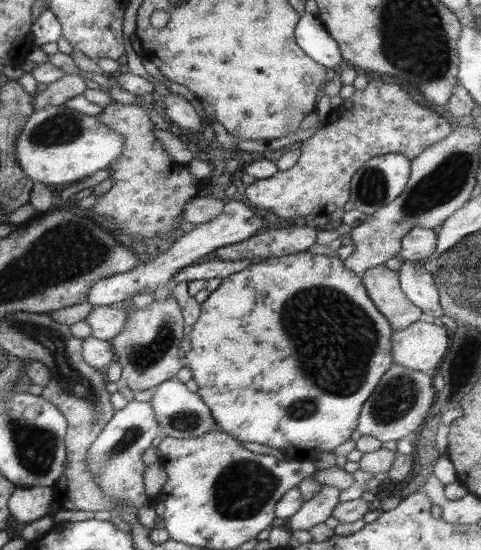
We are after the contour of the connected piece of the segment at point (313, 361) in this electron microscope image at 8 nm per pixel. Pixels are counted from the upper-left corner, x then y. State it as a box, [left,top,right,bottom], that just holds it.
[184,252,393,454]

